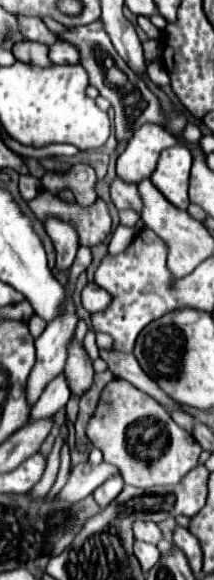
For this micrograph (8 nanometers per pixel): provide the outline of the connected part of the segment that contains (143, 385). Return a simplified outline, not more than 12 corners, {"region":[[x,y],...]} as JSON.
{"region":[[100,350],[110,372],[150,394],[166,408],[176,408],[144,374],[134,354]]}

